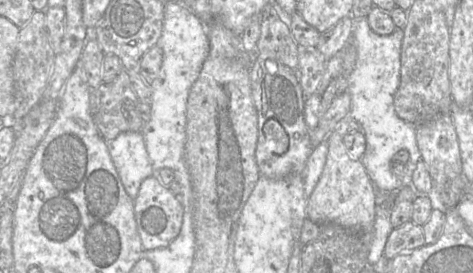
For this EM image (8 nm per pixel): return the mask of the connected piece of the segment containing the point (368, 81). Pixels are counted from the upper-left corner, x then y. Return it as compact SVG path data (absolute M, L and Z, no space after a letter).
M367 17L353 20L352 40L357 48L357 60L348 80L347 91L351 97L351 108L348 117L356 120L360 124L360 130L364 133L366 149L360 160L377 192L397 192L405 183L408 183L407 180L401 180L396 177L391 170L393 157L399 150L407 150L409 152L410 158L408 162L412 165L416 165L421 160L421 153L416 140L416 126L400 119L394 108L394 95L400 84L400 58L403 35L403 28L396 28L389 35L376 34L370 28Z

